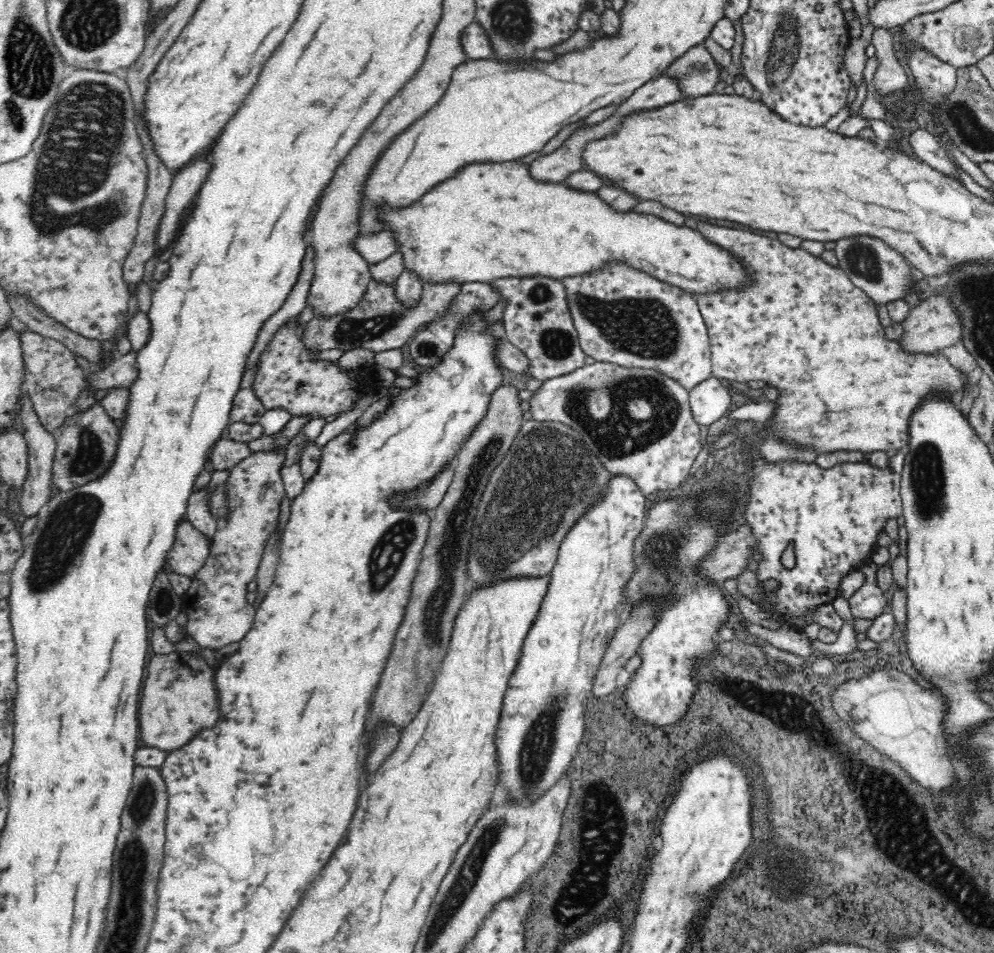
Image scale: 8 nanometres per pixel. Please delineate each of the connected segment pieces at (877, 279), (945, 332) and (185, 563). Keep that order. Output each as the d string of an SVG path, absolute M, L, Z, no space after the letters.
M872 236L842 238L835 242L834 252L839 260L838 266L860 290L876 303L886 305L917 290L912 270L904 261L904 256L890 246L886 246L882 240L876 240Z
M944 295L926 299L919 306L914 306L908 313L906 319L898 323L902 332L900 332L900 338L895 341L907 354L936 354L942 348L960 340L962 336L959 314L951 306L949 298L945 298Z
M184 516L174 532L172 549L166 554L167 567L184 576L194 576L207 562L210 554L211 535L194 526Z

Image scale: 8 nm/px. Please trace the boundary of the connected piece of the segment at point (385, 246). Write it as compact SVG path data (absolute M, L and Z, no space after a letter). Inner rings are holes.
M386 228L376 234L369 234L367 237L360 236L350 242L350 245L369 265L382 262L382 260L392 256L401 247L398 244L400 242L396 242L392 232Z

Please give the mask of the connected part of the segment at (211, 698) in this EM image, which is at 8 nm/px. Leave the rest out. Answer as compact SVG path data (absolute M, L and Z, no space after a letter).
M174 647L172 652L154 652L148 664L148 674L142 688L138 708L138 731L146 747L154 747L167 753L188 744L200 731L213 727L220 718L219 694L215 687L217 664L209 665L199 650L182 651Z

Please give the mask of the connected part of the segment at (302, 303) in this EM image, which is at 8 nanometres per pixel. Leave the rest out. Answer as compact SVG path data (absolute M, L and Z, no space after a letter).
M307 243L306 250L304 250L304 258L302 258L302 264L300 264L300 274L296 278L296 284L292 286L292 291L288 294L282 307L262 324L258 336L254 338L254 346L252 346L250 354L248 354L244 372L256 366L260 354L265 350L268 342L277 334L277 331L286 322L294 319L307 308L314 271L315 250L311 244Z

